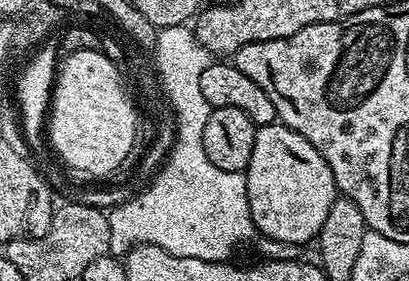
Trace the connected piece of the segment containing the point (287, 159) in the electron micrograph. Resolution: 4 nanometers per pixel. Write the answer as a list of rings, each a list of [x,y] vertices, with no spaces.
[[[273,124],[259,127],[254,140],[254,156],[250,156],[250,164],[246,171],[248,180],[248,203],[250,216],[258,224],[262,232],[268,230],[267,235],[273,239],[287,238],[290,244],[307,244],[315,239],[322,228],[322,220],[326,220],[326,212],[330,212],[330,204],[338,197],[336,181],[322,156],[298,132],[289,126]]]

